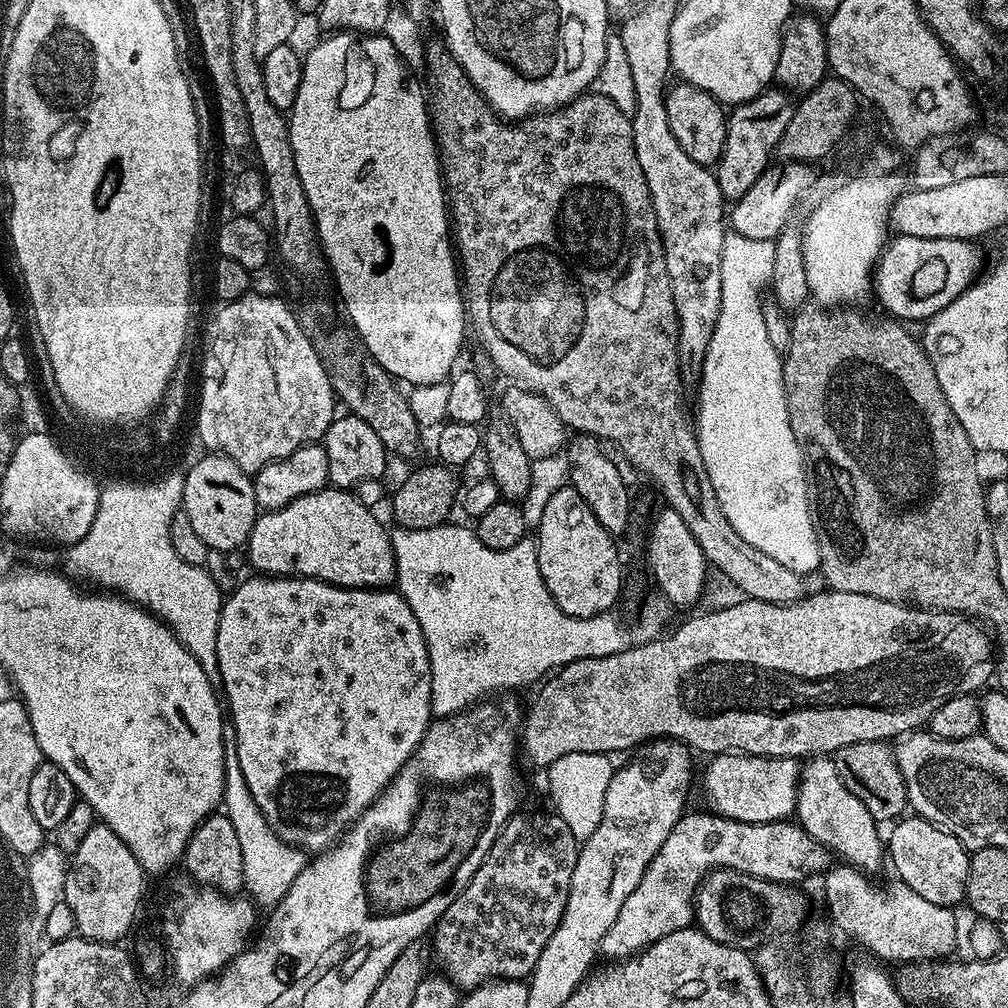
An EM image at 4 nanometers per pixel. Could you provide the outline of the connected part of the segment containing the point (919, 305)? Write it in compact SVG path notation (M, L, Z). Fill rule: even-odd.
M896 234L889 239L884 245L884 251L880 254L880 259L876 261L874 269L874 296L880 299L880 304L885 308L889 317L895 318L901 322L909 322L908 320L920 320L919 322L927 322L931 320L934 314L938 314L946 306L950 306L950 302L954 302L954 298L958 298L968 289L971 284L976 283L981 275L982 269L985 267L984 256L976 249L977 245L970 240L951 240L950 238L910 238L907 234Z

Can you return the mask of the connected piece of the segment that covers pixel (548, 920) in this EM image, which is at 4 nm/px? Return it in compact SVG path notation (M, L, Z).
M555 811L522 812L514 814L504 824L482 866L478 866L462 894L450 902L430 933L431 955L435 963L436 960L440 963L439 971L457 989L471 990L494 980L524 980L531 976L538 954L542 954L542 946L550 942L550 934L554 934L566 910L570 878L580 853L578 840Z

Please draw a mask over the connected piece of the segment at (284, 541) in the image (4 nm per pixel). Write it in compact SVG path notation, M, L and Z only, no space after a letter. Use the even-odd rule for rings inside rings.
M325 486L319 492L311 492L302 498L298 498L294 502L290 502L284 508L279 508L273 512L264 510L257 515L254 526L248 535L248 543L246 545L246 553L248 552L248 560L253 564L257 573L266 576L305 576L311 580L321 580L327 584L336 584L339 588L374 588L384 590L389 587L396 579L396 559L394 558L394 550L392 549L392 537L389 529L384 529L382 521L376 517L377 513L371 508L367 508L362 501L357 500L351 491L343 488L333 488Z

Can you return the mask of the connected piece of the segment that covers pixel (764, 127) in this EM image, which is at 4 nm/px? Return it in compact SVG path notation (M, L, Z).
M765 90L753 100L735 105L727 113L726 146L722 146L720 161L714 165L718 190L722 190L725 201L734 202L742 198L742 194L758 182L760 175L770 167L771 156L774 156L774 150L779 149L786 126L790 126L793 97L784 90L772 91Z

